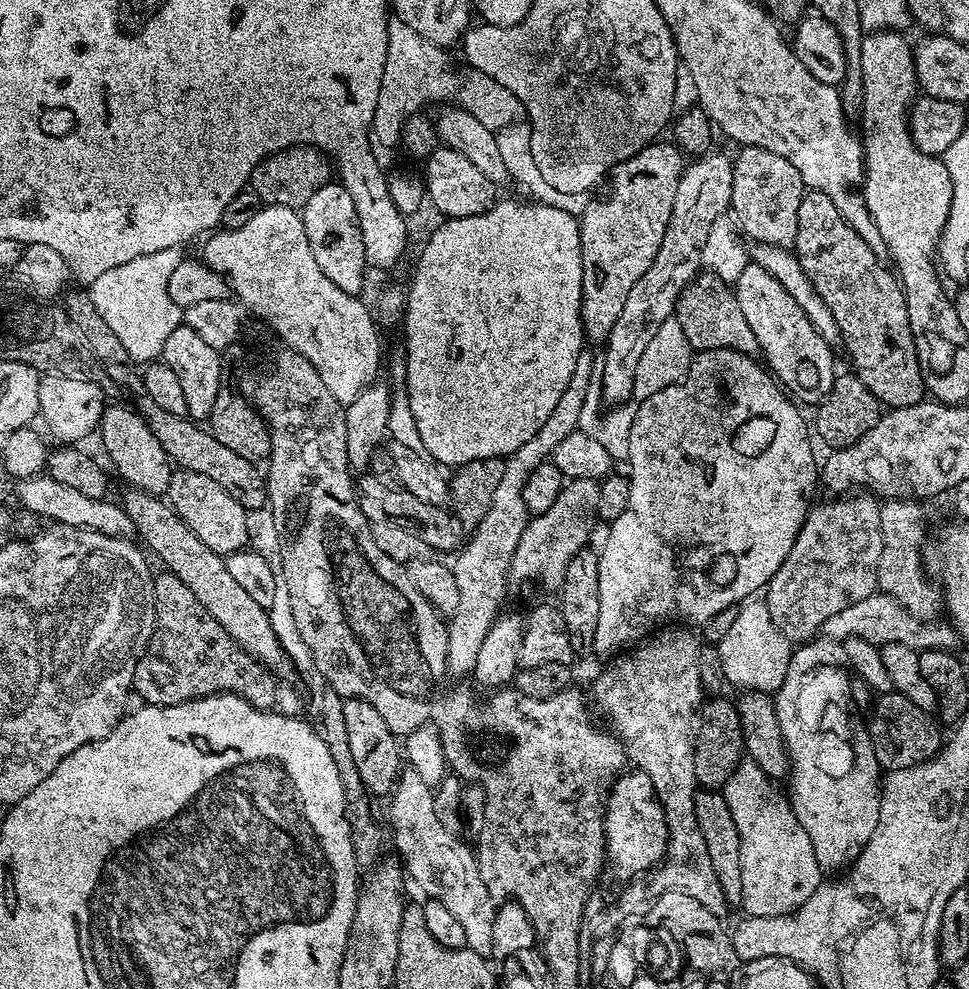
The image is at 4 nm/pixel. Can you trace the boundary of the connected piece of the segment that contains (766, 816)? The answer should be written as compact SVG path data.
M751 758L741 759L734 774L722 789L730 814L734 814L734 826L738 826L740 861L742 862L742 908L748 916L784 916L801 908L822 882L822 869L814 858L814 846L810 834L802 830L802 822L794 814L789 797L779 792L777 785Z

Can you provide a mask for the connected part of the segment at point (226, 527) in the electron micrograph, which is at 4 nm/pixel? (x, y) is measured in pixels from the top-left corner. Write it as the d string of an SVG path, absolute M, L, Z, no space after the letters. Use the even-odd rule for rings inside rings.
M173 471L166 500L178 514L178 518L186 522L186 526L190 526L190 530L198 534L198 538L202 538L202 542L206 542L206 546L210 546L210 550L214 550L218 555L227 557L232 552L249 547L249 513L213 479L206 478L203 474Z

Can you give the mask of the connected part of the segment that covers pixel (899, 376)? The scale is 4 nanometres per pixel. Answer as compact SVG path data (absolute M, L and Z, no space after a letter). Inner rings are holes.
M815 190L805 191L802 198L802 206L798 206L798 238L796 239L796 247L794 249L795 259L798 261L799 271L808 275L808 280L812 283L814 291L820 295L822 303L828 307L828 312L832 315L832 320L836 323L836 328L840 331L840 340L844 343L844 348L848 351L848 360L852 363L851 371L859 378L864 385L869 388L881 405L887 406L889 409L914 406L916 403L923 401L926 396L926 389L923 380L922 370L919 366L918 354L915 352L915 335L911 332L910 317L907 314L907 302L904 297L904 290L900 287L900 281L894 275L891 267L884 268L884 264L879 260L877 249L871 248L861 236L846 222L846 218L842 218L842 214L838 210L838 206L834 206L834 202L830 202L830 198L826 194Z

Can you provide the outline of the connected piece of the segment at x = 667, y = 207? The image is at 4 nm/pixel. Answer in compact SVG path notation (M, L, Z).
M675 143L648 144L641 152L616 165L611 173L612 193L584 208L580 222L582 254L582 298L580 317L585 337L603 345L614 330L614 321L622 315L622 305L630 295L630 286L650 270L650 262L662 246L663 234L670 222L675 191L685 172L686 157Z

